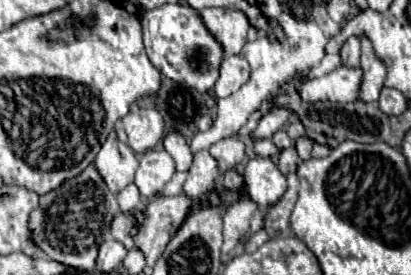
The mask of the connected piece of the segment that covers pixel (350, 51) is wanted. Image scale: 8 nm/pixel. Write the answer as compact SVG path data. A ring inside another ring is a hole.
M348 37L344 47L340 49L342 61L348 67L358 67L360 65L360 39L358 37Z

